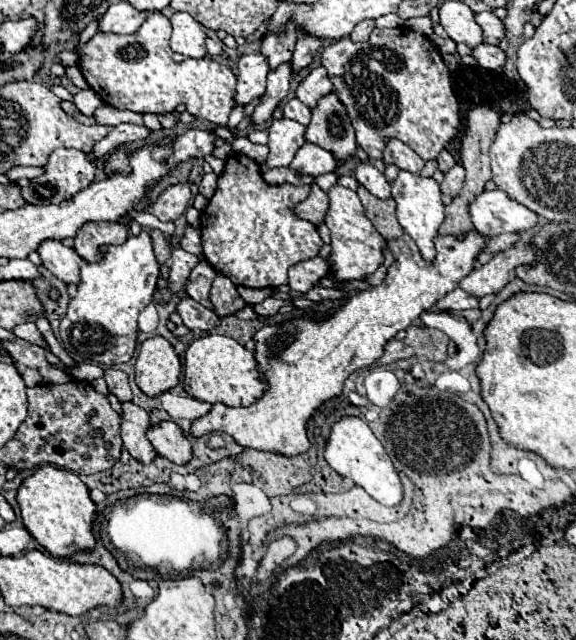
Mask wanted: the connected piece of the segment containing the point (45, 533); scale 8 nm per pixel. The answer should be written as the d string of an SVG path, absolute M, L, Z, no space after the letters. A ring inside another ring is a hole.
M41 465L23 479L17 489L17 503L21 519L31 537L43 545L53 557L71 557L79 549L95 545L91 525L95 517L95 503L89 497L89 489L73 471L53 465Z

